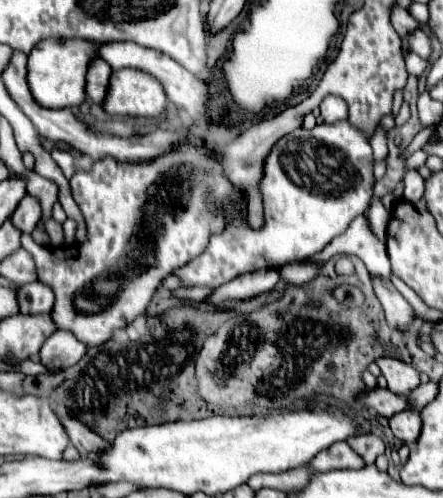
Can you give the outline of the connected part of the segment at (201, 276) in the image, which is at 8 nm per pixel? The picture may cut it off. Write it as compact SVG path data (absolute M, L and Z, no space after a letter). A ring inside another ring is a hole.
M349 121L339 123L319 123L313 129L295 129L279 139L267 161L265 161L265 175L261 179L261 193L263 193L263 207L265 207L265 227L259 231L249 229L247 221L235 219L229 221L227 229L221 235L213 235L205 253L193 259L187 267L175 271L189 287L219 287L243 273L251 273L257 269L279 269L287 263L301 261L313 253L319 253L335 235L341 235L351 219L365 213L369 209L369 201L373 197L373 151L369 139L363 131L353 127ZM291 179L301 179L301 187L295 185Z

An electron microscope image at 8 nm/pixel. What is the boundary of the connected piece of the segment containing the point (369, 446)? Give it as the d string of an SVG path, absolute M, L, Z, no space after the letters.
M357 435L349 439L349 445L365 464L372 464L385 451L385 443L377 435Z

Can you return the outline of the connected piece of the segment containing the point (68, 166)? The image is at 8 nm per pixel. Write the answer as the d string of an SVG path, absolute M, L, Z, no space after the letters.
M55 149L51 151L51 157L55 159L55 163L61 167L63 175L67 179L71 179L71 175L75 175L75 155L71 151L65 151L65 149Z

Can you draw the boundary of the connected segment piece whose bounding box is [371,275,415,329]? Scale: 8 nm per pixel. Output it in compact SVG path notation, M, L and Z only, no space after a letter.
M371 275L371 283L373 283L373 291L379 303L385 309L389 325L395 329L405 329L413 321L413 315L415 315L413 307L403 299L403 295L393 287L389 279L379 279Z

